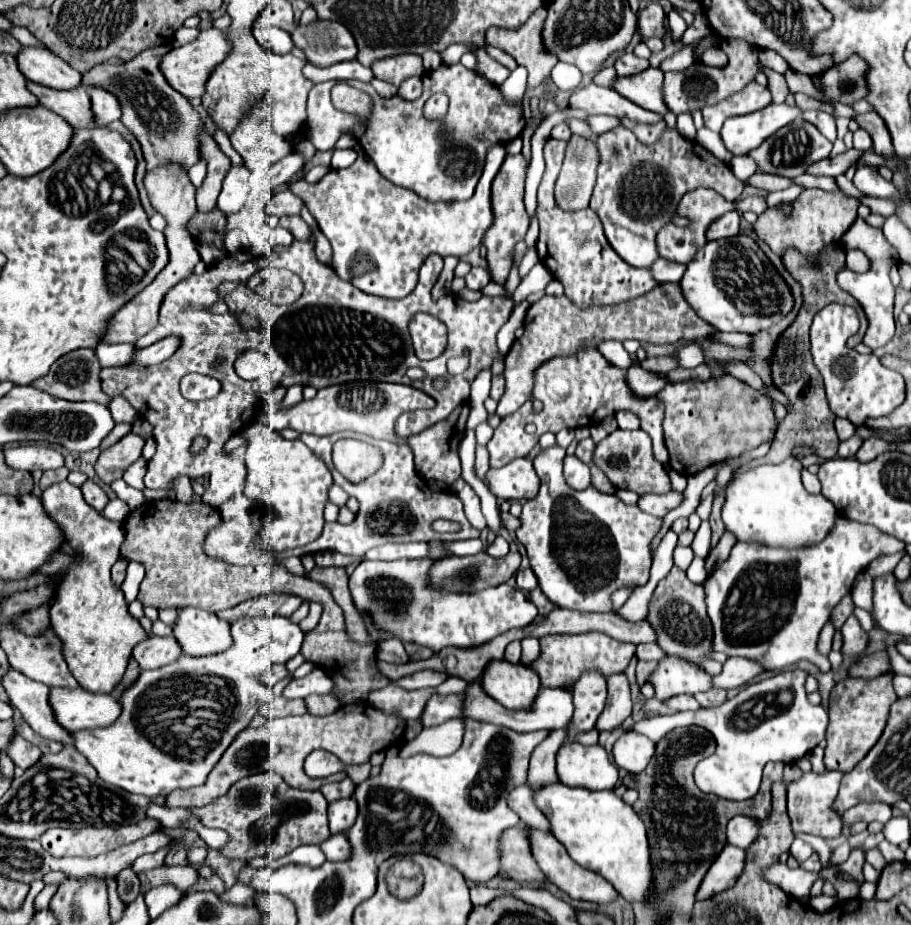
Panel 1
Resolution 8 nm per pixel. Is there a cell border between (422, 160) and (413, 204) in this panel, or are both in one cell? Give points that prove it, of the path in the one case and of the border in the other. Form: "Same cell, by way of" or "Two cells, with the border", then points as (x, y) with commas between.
Two cells, with the border (368, 155), (385, 179), (388, 179), (395, 185), (414, 191), (417, 195), (429, 200), (431, 203), (453, 204), (470, 198)

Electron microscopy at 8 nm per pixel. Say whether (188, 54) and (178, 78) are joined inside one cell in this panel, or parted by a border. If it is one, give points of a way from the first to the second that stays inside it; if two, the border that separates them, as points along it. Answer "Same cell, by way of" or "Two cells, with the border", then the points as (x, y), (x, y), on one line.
Same cell, by way of (183, 68)

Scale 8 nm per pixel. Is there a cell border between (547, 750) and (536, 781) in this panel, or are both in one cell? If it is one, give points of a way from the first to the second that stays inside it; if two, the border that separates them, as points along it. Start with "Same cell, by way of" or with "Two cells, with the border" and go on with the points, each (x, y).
Same cell, by way of (543, 773)

